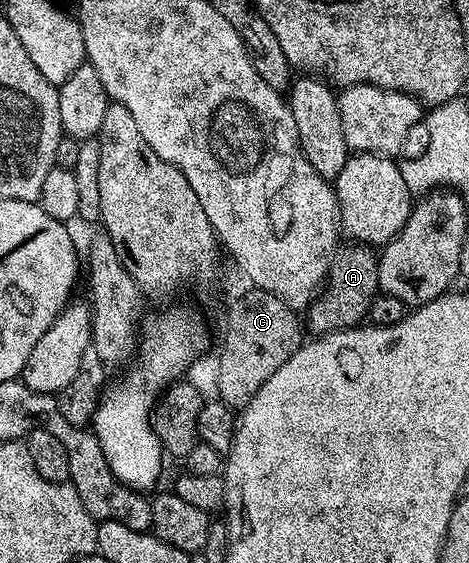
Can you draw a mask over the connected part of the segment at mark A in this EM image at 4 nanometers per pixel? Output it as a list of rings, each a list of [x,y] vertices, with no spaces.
[[[344,244],[333,252],[328,263],[328,276],[316,300],[306,310],[307,328],[309,325],[316,335],[357,328],[367,318],[372,300],[381,292],[377,250],[370,245]]]

